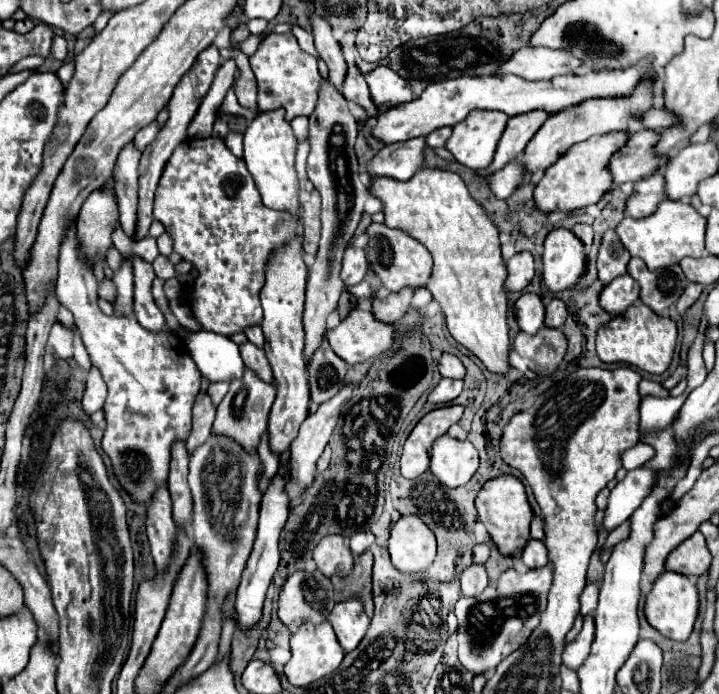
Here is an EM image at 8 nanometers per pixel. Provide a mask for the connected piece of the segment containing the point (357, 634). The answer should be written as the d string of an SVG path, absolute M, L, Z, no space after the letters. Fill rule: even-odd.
M351 598L347 602L337 602L327 620L335 628L337 640L345 652L357 648L371 622L363 610L363 602L357 598Z

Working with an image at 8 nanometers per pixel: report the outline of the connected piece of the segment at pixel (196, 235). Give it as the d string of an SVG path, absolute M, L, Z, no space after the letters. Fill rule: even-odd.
M187 138L183 140L183 144L179 144L179 148L175 148L171 160L165 164L163 168L163 174L161 174L161 180L159 180L159 186L157 186L157 192L155 192L155 206L153 206L153 216L165 226L165 232L173 238L173 250L179 252L183 256L183 260L191 262L197 270L199 270L199 276L195 280L195 284L191 286L191 296L193 296L193 302L191 302L191 310L197 318L197 322L205 328L205 330L211 330L211 332L217 332L217 334L223 334L223 336L231 336L235 332L243 332L247 326L253 326L253 324L261 324L263 320L263 312L261 312L261 302L259 302L259 290L263 288L265 284L265 262L269 260L271 252L279 246L283 246L285 242L289 242L293 236L295 236L295 228L299 222L295 222L297 218L287 214L287 212L273 212L271 208L263 206L261 202L261 196L259 196L259 190L255 188L255 182L253 182L253 176L247 172L243 160L235 158L231 154L231 150L225 146L223 140L219 138Z

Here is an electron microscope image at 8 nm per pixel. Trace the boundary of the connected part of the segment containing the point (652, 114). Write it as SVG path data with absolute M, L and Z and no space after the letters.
M653 106L651 110L643 112L643 116L639 116L639 120L645 128L651 128L655 132L679 124L679 118L675 118L673 112L667 112L665 106Z

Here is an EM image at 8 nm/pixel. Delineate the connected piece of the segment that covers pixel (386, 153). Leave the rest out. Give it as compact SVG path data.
M425 138L387 144L369 162L367 172L371 178L387 176L405 182L423 166L423 150L425 150Z

